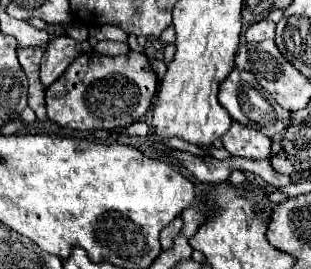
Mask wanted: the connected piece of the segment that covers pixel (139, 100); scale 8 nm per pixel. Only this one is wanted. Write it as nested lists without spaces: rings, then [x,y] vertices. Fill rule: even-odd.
[[[82,54],[70,68],[46,88],[48,118],[70,130],[112,130],[142,120],[156,94],[156,72],[144,54],[124,56]]]

